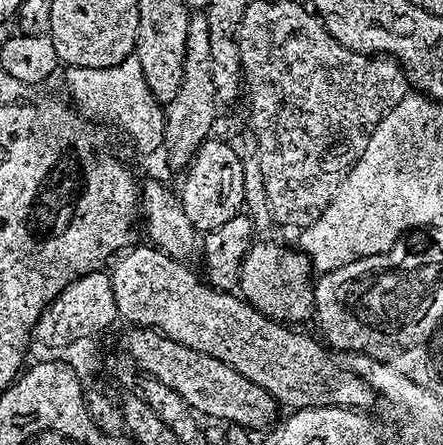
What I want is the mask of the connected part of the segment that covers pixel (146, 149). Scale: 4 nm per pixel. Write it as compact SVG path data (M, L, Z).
M131 55L108 68L67 66L66 85L81 110L98 111L118 125L144 153L158 152L165 142L165 112L148 91L144 71L136 55Z

